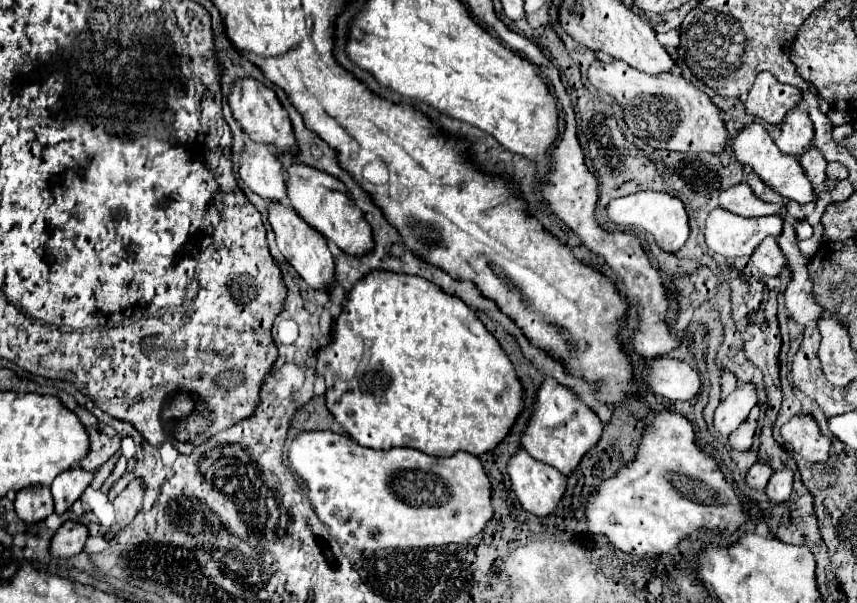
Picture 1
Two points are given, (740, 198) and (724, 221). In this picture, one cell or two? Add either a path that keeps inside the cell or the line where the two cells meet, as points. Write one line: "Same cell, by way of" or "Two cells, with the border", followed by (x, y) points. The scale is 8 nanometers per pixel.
Two cells, with the border (719, 207), (721, 209), (726, 209), (727, 211), (734, 213), (735, 215), (740, 215), (741, 217), (746, 218), (766, 217), (769, 215), (778, 214)

